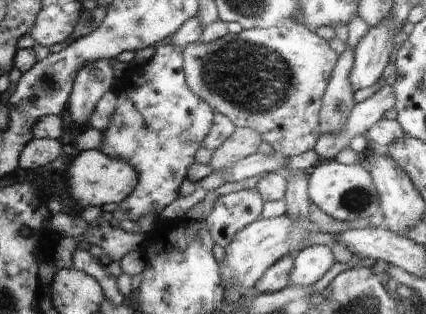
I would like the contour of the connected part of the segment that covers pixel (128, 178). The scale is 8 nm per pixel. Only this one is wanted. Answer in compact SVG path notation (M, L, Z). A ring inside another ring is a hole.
M96 149L80 151L71 163L68 176L70 176L70 182L68 182L70 194L83 207L98 206L102 208L106 204L124 202L138 184L138 174L132 164L127 164L126 160L109 156Z

